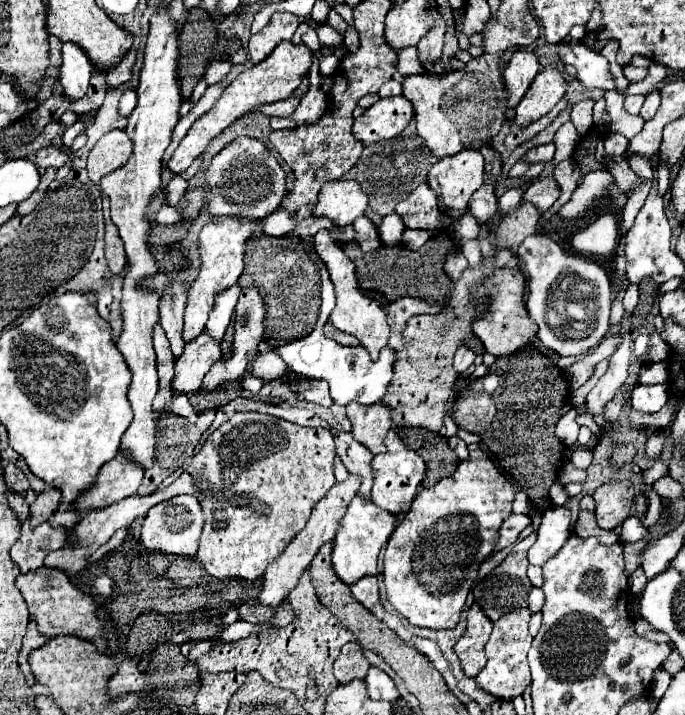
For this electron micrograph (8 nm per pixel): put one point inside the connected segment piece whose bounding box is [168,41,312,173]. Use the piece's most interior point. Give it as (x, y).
(274, 79)

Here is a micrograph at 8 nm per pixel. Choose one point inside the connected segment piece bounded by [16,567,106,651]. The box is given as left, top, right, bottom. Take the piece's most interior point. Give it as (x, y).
(55, 604)

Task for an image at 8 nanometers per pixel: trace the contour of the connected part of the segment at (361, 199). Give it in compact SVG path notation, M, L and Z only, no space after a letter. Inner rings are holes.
M338 179L322 185L314 215L328 217L336 225L344 227L350 225L354 219L362 217L366 207L368 195L360 189L360 183Z

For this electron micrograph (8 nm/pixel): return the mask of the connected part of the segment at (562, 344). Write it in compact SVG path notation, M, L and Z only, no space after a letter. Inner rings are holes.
M530 235L516 251L522 269L528 279L528 299L526 309L528 315L538 325L538 339L544 347L556 351L558 355L576 355L580 351L590 351L600 343L600 339L610 331L608 317L612 307L612 285L606 271L594 263L592 259L576 259L574 255L566 255L558 243L554 243L548 235Z

